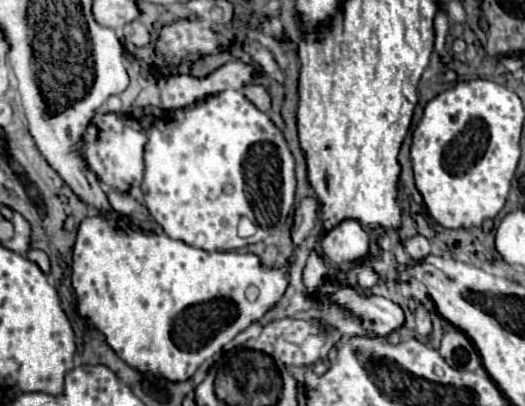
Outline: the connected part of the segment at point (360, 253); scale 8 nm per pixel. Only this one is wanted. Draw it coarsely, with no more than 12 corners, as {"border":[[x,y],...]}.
{"border":[[344,221],[322,241],[336,265],[370,253],[370,235],[358,221]]}

